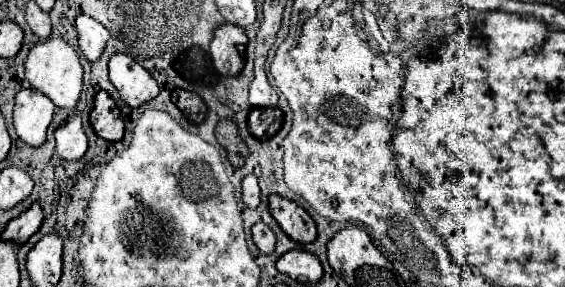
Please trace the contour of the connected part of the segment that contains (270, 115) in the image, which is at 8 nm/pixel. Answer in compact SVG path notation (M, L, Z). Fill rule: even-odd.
M254 107L250 109L248 115L248 127L250 133L258 139L258 141L268 141L270 137L274 137L280 127L282 127L282 111L276 109L268 109L268 107Z

